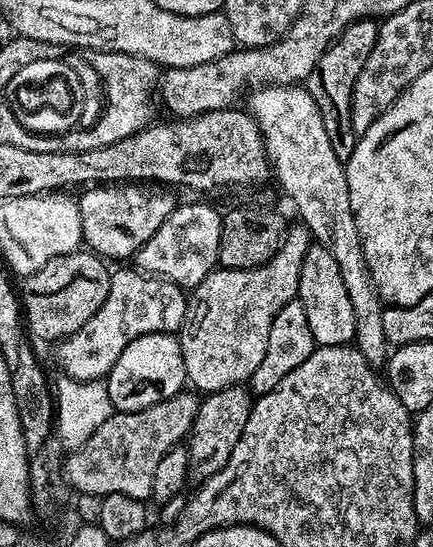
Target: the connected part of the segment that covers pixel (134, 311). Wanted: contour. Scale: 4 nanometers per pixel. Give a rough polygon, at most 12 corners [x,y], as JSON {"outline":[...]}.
{"outline":[[115,269],[105,303],[54,346],[74,381],[106,378],[141,335],[178,334],[182,285]]}

